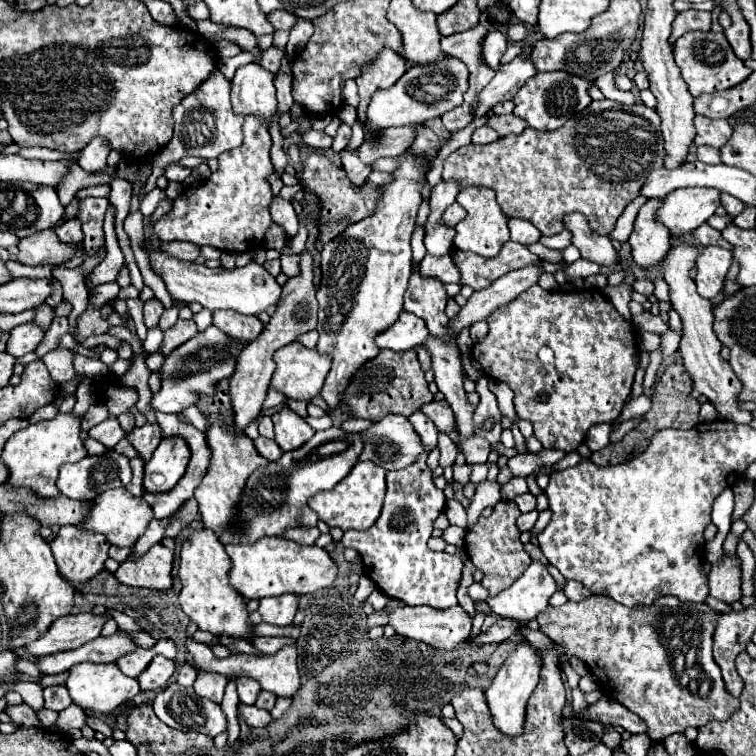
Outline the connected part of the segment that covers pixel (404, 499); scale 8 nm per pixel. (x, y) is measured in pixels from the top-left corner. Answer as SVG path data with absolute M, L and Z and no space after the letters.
M415 411L409 421L413 423L415 431L419 431L423 443L427 443L427 451L411 467L387 472L387 497L383 503L381 517L373 527L365 531L345 531L341 543L343 547L353 547L359 551L363 565L367 567L363 569L365 575L387 597L401 599L407 605L431 605L443 609L457 603L455 593L459 587L463 561L459 555L435 553L427 547L433 521L445 509L445 495L433 485L431 471L425 463L427 453L437 445L439 431L423 411Z

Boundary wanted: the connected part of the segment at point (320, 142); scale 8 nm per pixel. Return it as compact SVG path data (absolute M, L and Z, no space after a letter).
M307 129L301 133L301 139L309 145L309 147L315 147L315 149L325 149L325 147L331 147L333 139L323 133L323 131L315 131L315 129Z

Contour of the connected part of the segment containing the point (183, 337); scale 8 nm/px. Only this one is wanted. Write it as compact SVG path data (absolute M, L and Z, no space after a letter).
M193 319L189 321L177 321L171 329L165 331L165 339L163 339L163 347L161 347L161 353L167 355L171 353L175 347L179 347L181 343L185 343L187 339L195 337L197 335L197 325Z

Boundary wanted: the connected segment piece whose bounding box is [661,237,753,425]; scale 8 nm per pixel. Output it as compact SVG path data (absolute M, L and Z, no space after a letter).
M671 237L671 249L667 251L667 257L663 259L663 265L661 265L665 281L669 285L671 305L683 321L683 339L679 345L679 353L683 357L683 365L687 367L687 371L691 373L691 377L695 381L695 389L701 391L713 403L719 419L747 425L753 421L753 415L751 415L751 411L739 409L739 393L743 389L743 383L737 379L731 365L719 355L721 343L713 331L711 301L703 299L697 293L695 281L689 277L689 271L695 267L697 255L699 255L699 249L693 243L685 243L681 237Z

